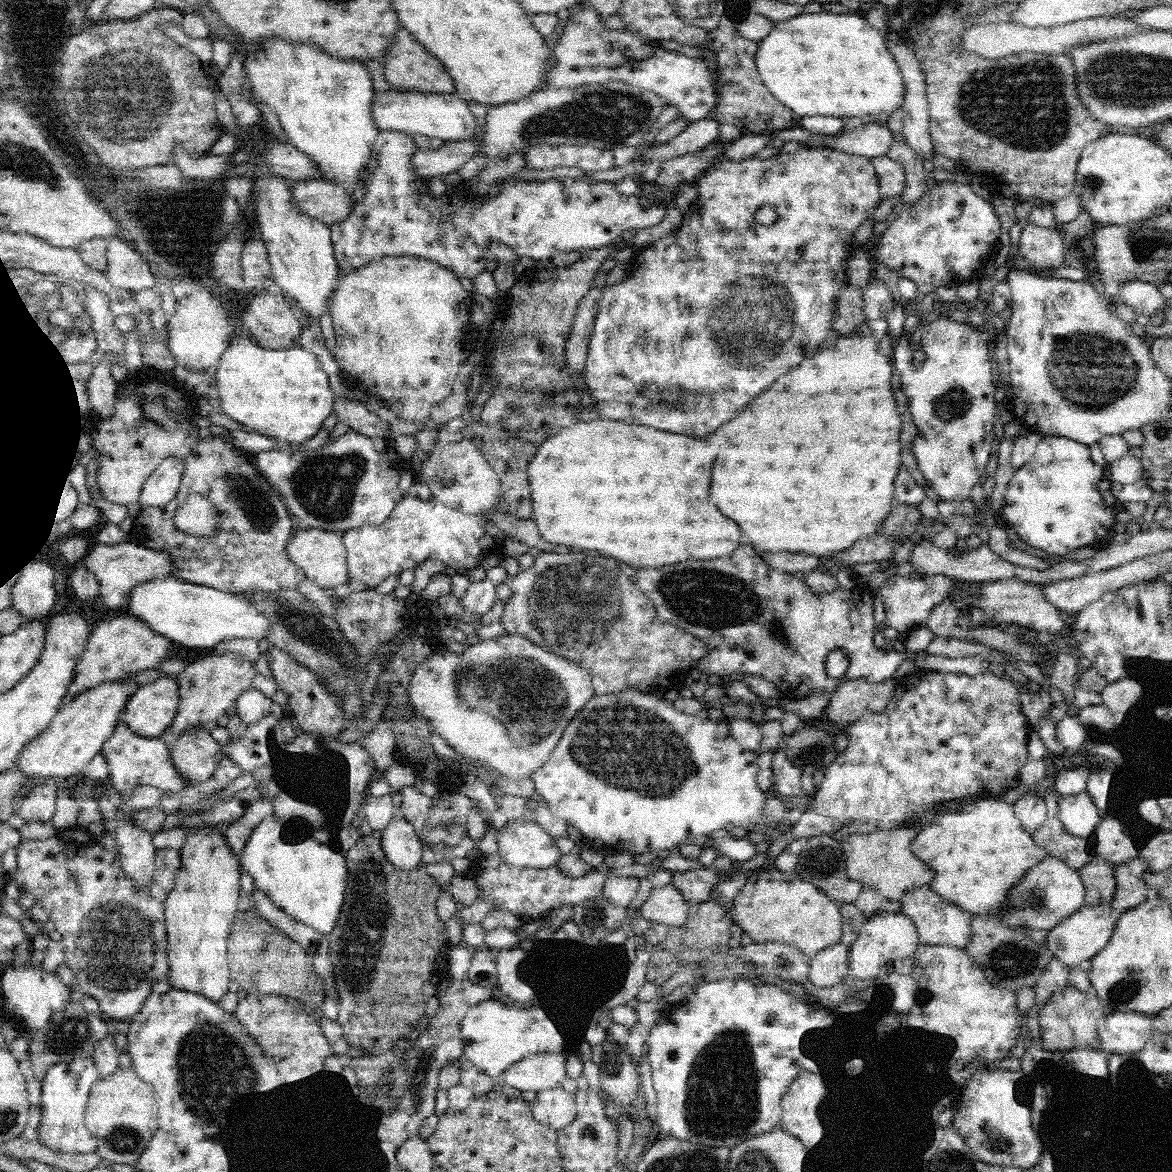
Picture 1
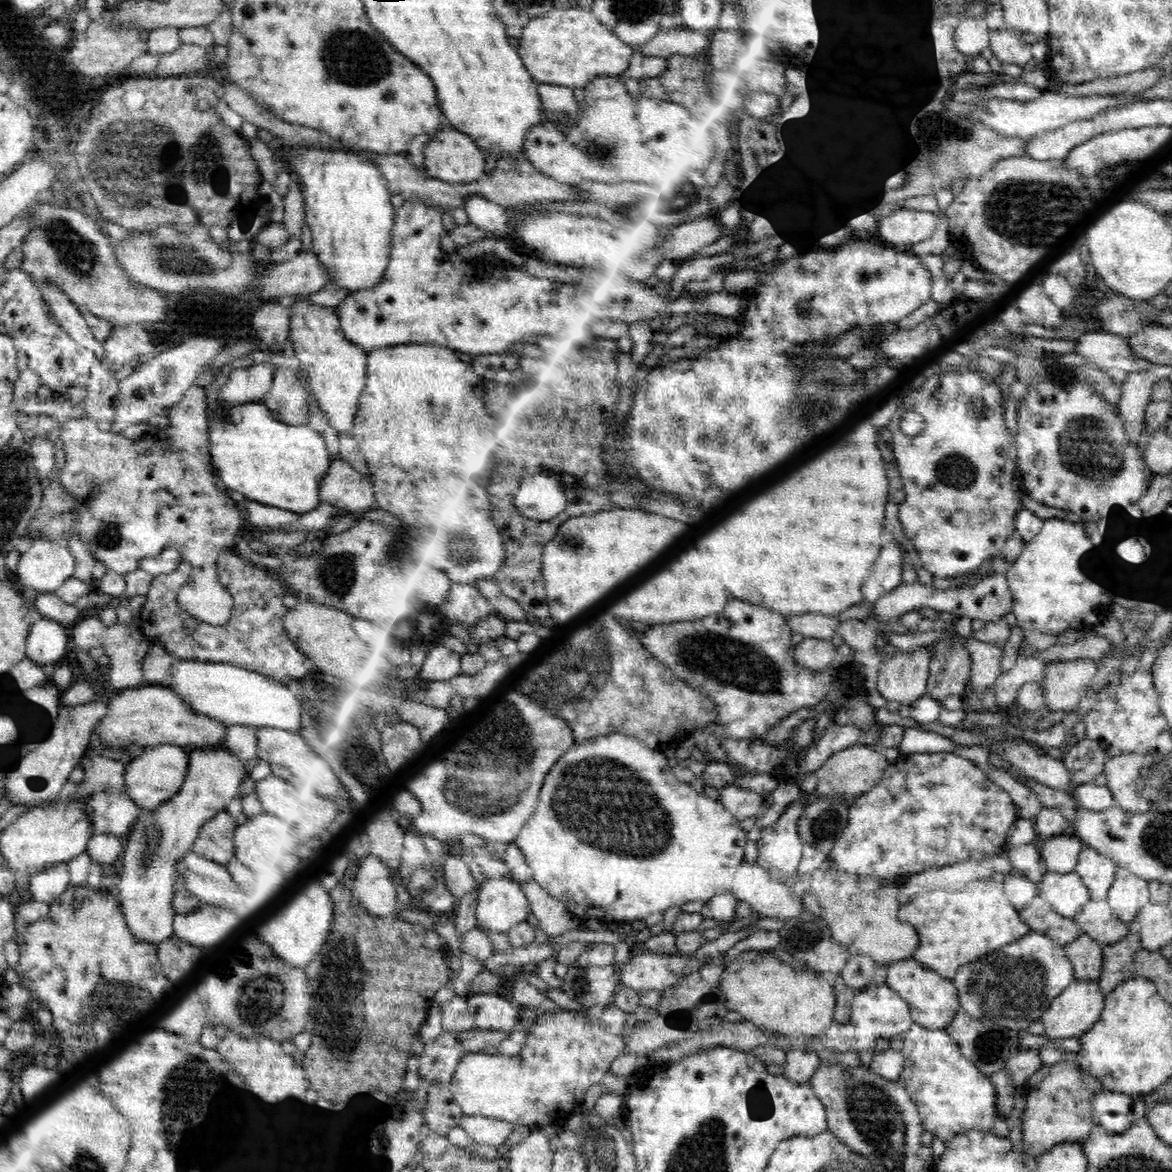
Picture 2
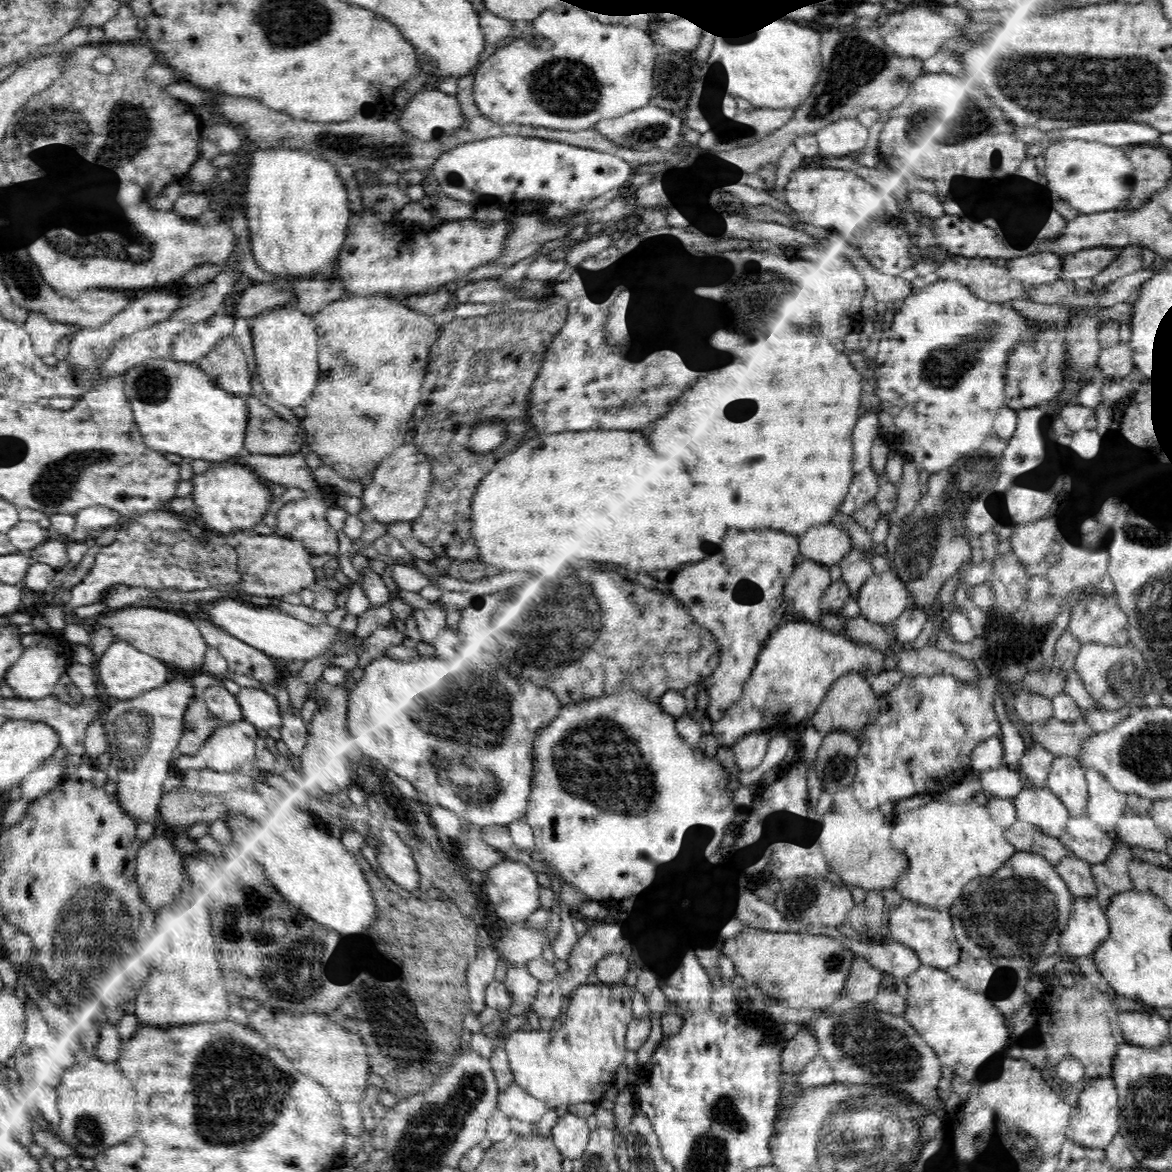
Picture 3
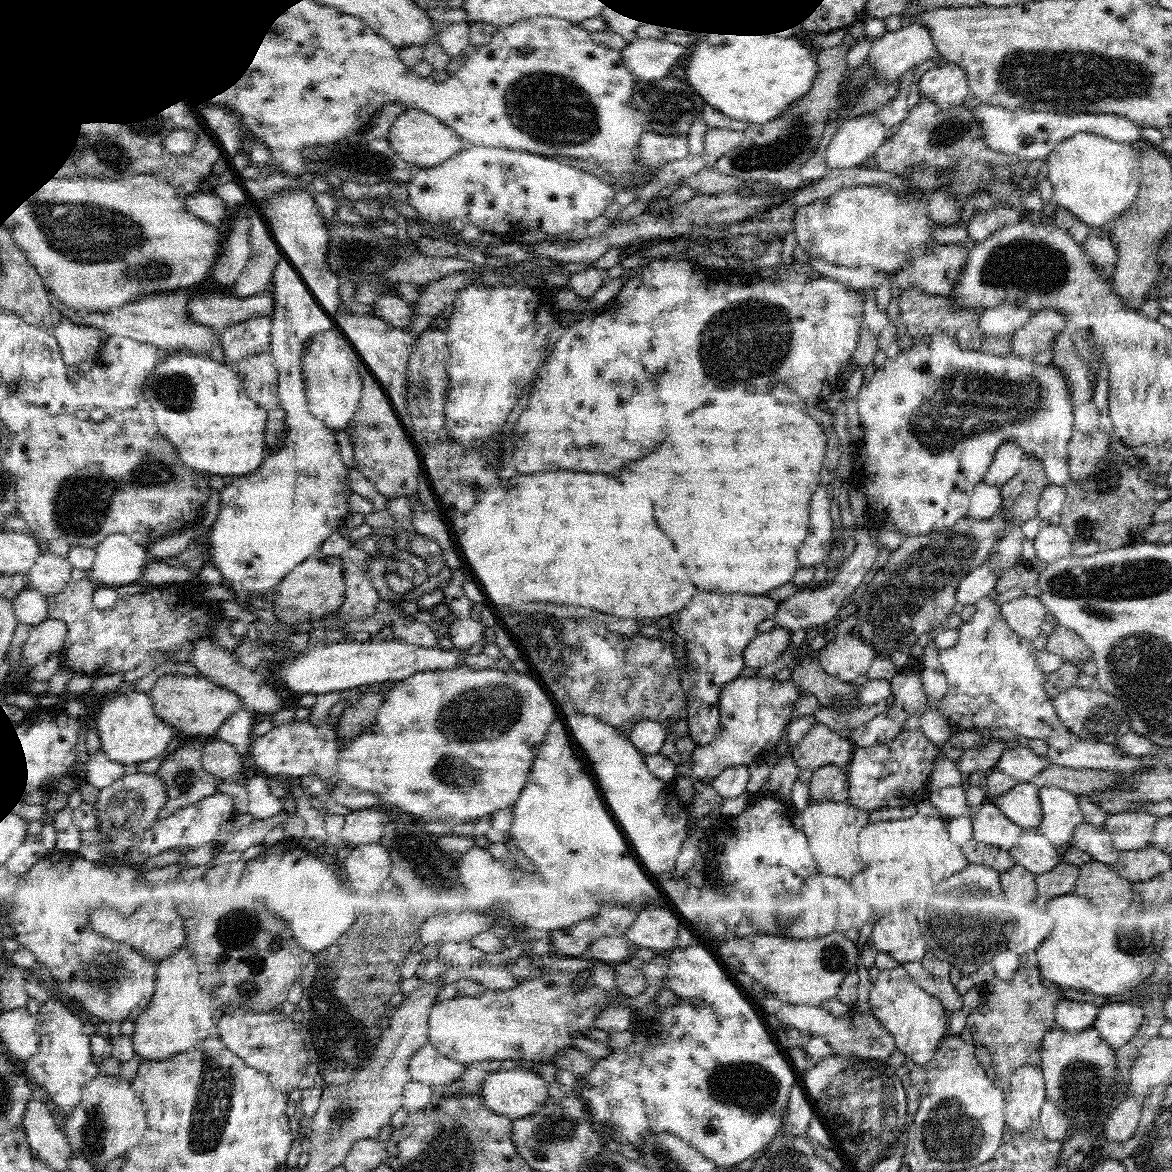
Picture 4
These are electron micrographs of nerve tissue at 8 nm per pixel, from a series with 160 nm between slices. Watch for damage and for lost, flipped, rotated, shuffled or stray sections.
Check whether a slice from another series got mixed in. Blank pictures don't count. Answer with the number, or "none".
none

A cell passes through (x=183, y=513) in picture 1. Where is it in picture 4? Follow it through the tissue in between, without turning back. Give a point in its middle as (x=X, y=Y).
(x=79, y=481)

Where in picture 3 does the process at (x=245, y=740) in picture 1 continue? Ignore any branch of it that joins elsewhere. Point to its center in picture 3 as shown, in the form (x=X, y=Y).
(x=231, y=746)

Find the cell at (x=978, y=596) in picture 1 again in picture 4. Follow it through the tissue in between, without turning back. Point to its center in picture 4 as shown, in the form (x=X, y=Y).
(x=1065, y=642)

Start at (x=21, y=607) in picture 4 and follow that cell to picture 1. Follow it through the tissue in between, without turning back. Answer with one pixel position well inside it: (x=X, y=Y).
(x=34, y=593)

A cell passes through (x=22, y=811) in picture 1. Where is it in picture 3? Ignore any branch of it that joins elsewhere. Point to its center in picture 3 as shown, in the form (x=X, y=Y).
(x=50, y=775)

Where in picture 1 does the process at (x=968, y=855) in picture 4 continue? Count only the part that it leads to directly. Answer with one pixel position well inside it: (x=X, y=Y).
(x=1076, y=852)

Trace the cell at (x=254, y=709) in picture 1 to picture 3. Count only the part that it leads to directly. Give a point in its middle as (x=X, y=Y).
(x=259, y=708)

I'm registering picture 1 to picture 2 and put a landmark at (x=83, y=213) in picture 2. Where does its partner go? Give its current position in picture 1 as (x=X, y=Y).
(x=67, y=150)

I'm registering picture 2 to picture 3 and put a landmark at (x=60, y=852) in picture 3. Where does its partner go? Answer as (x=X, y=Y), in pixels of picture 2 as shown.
(x=82, y=956)

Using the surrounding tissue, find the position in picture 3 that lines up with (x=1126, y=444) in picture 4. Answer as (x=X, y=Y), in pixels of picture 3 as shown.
(x=1146, y=368)

